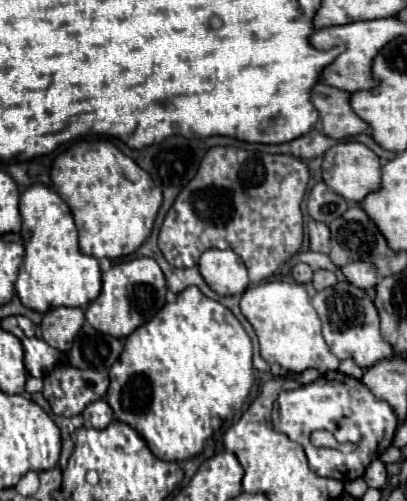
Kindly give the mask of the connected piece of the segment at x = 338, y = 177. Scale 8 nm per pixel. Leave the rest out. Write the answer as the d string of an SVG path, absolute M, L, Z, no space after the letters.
M341 142L333 146L323 160L323 180L329 184L329 188L341 196L345 196L347 202L363 202L367 194L381 190L381 160L379 156L369 150L361 142Z

